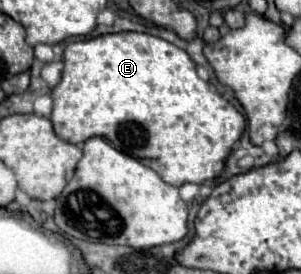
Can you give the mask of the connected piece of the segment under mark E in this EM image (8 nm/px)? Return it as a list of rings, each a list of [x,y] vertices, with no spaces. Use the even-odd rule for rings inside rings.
[[[141,32],[101,34],[65,46],[63,76],[51,90],[51,122],[57,136],[69,144],[83,144],[91,136],[109,140],[117,150],[139,158],[153,168],[167,184],[203,184],[223,172],[225,160],[245,130],[245,120],[233,104],[223,100],[207,82],[197,76],[195,62],[171,42]]]

